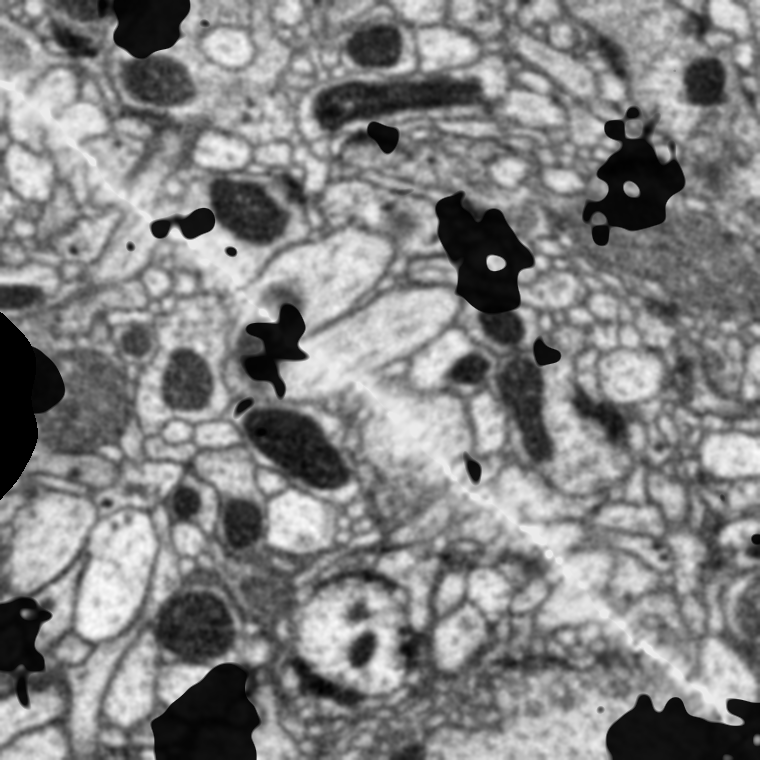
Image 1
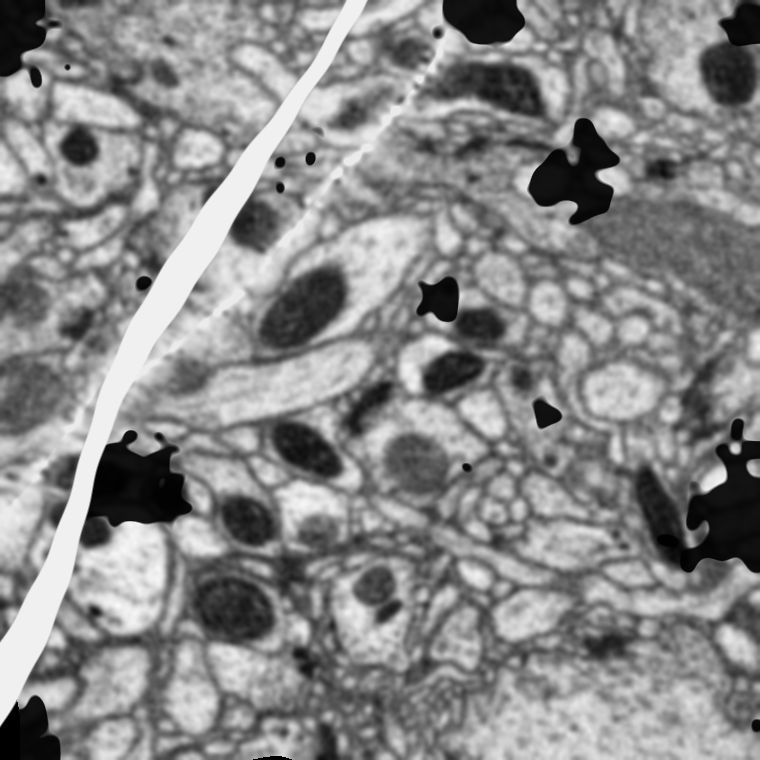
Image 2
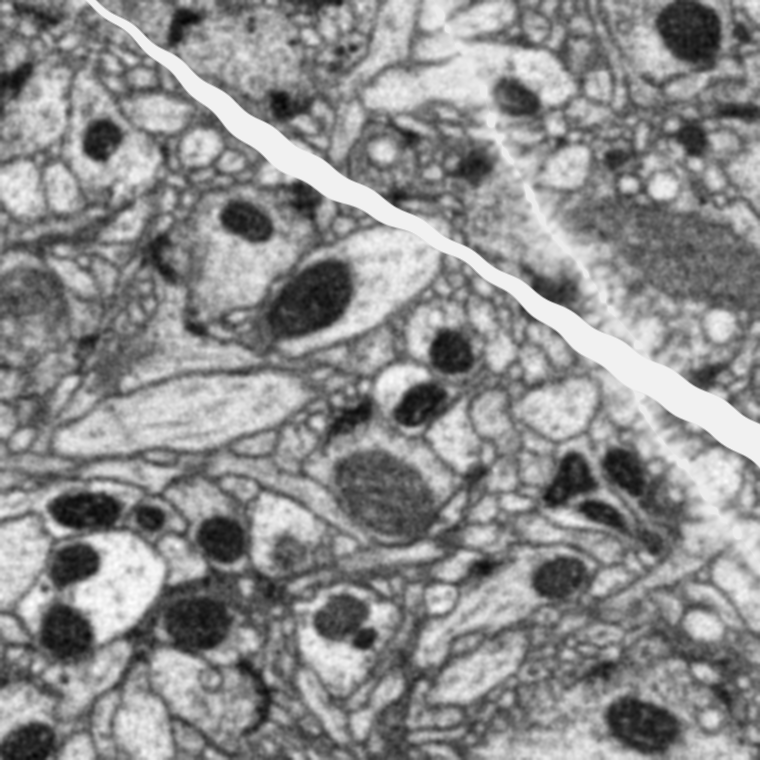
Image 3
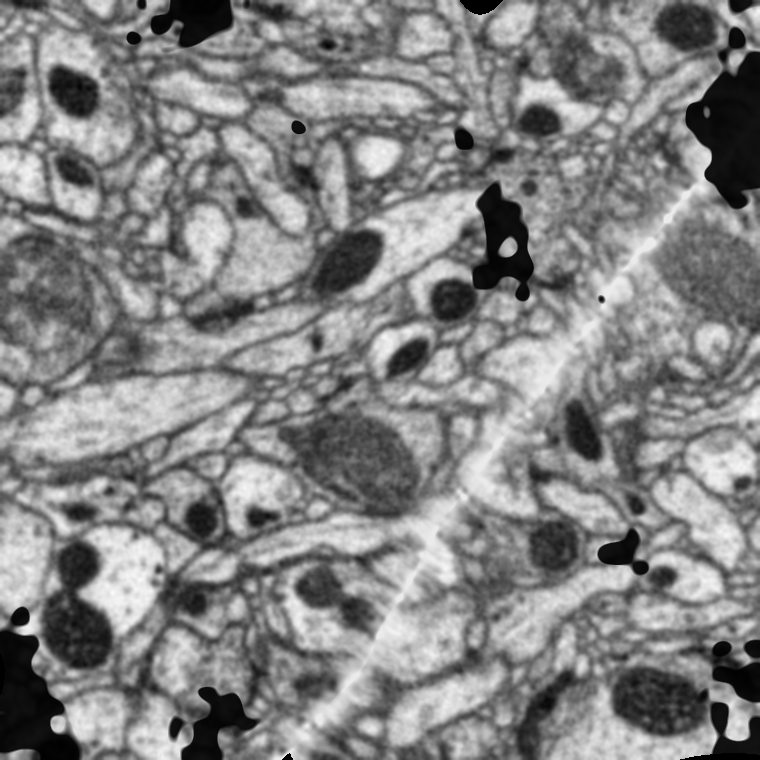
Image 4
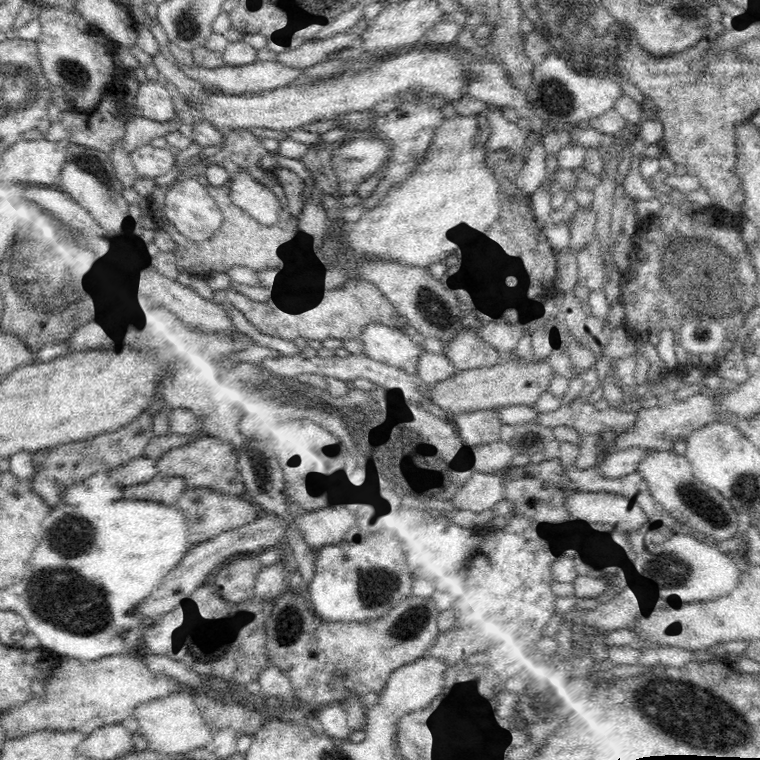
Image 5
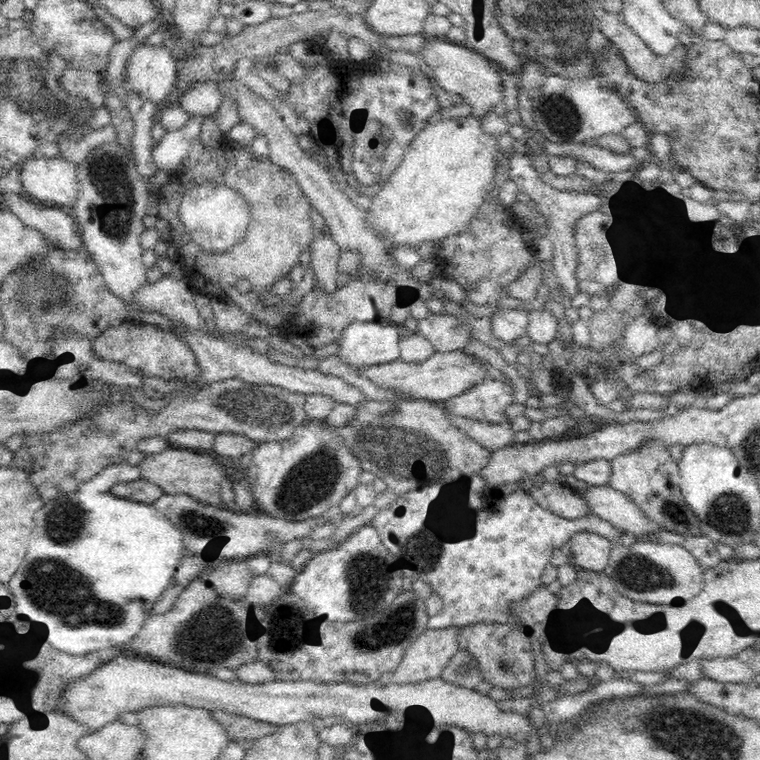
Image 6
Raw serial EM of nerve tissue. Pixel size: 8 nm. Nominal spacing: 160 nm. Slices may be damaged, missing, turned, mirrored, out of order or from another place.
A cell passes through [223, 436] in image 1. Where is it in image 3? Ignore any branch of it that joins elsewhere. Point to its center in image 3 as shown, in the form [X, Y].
[261, 444]

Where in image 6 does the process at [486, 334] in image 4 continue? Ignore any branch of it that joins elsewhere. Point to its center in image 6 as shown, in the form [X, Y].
[447, 334]

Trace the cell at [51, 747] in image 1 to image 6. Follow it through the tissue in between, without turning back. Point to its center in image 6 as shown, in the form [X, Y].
[114, 747]

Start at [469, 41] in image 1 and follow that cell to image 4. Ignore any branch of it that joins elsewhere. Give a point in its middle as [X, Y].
[516, 21]

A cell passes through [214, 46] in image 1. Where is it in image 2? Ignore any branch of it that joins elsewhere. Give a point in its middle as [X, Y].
[528, 90]

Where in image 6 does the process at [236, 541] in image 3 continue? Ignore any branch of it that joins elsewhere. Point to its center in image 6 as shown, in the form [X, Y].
[180, 471]

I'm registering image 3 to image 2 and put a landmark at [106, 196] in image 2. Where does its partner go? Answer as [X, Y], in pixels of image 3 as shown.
[120, 208]

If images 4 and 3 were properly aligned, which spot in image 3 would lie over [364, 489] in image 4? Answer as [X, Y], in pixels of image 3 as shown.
[388, 518]

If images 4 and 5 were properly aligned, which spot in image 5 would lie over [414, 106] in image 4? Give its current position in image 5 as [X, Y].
[404, 95]

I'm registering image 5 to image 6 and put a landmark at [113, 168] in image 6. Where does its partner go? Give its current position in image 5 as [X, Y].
[107, 158]

